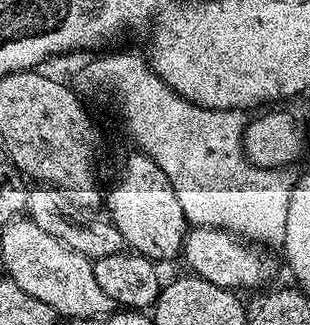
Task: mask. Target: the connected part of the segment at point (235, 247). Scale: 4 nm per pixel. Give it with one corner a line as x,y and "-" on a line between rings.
202,225
189,228
186,244
182,250
182,261
189,265
188,269
197,277
224,289
241,291
240,289
256,289
275,275
276,257
272,253
275,252
249,243
237,237
235,233

